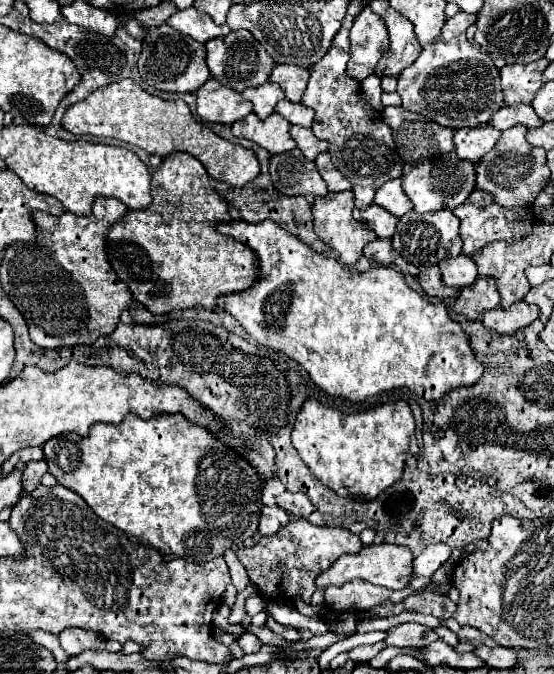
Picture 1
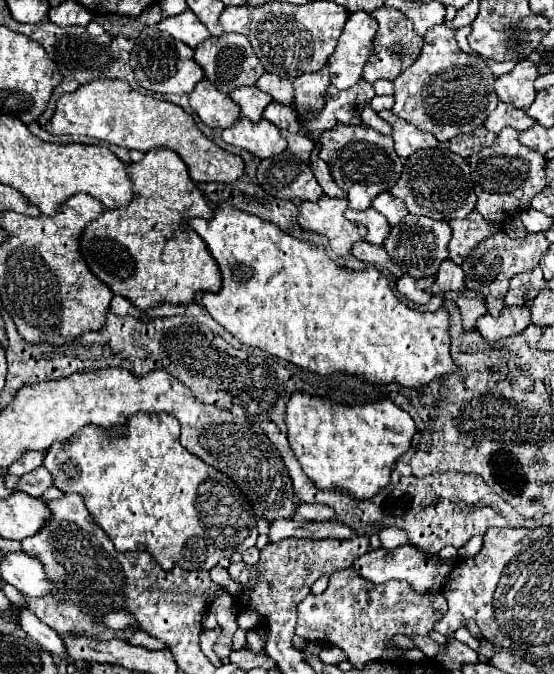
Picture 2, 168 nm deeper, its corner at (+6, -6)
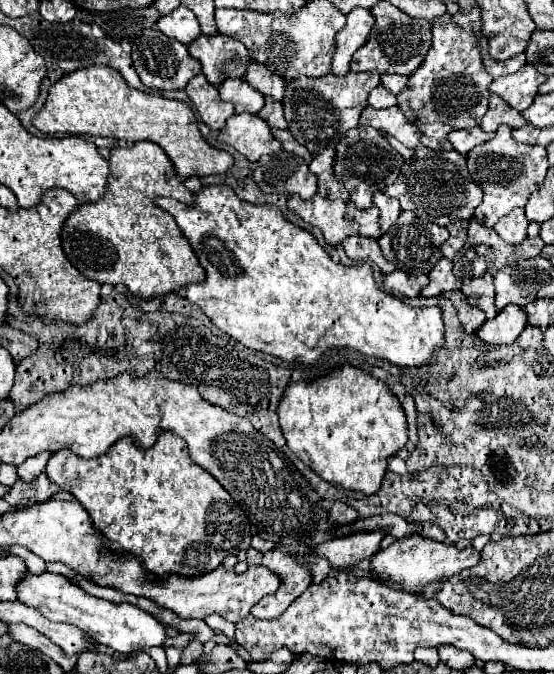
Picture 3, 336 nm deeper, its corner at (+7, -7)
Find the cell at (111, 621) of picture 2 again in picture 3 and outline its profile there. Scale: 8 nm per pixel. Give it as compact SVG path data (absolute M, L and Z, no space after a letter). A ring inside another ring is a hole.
M30 574L30 582L22 582L22 590L18 590L20 602L34 606L40 610L48 620L52 622L64 622L72 624L86 634L90 634L98 644L110 646L116 652L138 652L150 646L162 646L164 640L168 638L166 628L148 612L140 610L138 606L132 604L112 604L108 600L94 598L86 594L80 586L72 584L64 576L58 574Z

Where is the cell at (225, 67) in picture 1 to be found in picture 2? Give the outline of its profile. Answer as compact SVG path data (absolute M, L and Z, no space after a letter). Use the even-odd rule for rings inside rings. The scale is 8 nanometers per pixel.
M223 33L219 37L209 37L205 39L197 49L195 49L195 61L201 65L205 71L207 79L221 91L221 93L231 93L237 87L247 87L255 85L255 81L265 73L263 65L259 63L251 43L243 35L229 35Z

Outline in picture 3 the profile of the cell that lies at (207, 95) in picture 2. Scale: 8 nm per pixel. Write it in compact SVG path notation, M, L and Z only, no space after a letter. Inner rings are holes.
M204 74L194 76L188 86L186 86L186 94L190 96L192 104L196 106L202 122L208 128L214 130L222 130L226 120L234 114L234 106L230 106L230 102L222 102L218 88L212 86Z

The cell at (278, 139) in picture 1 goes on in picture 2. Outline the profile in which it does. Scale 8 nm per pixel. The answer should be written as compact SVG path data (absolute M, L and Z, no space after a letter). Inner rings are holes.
M241 117L233 127L225 129L221 137L225 143L245 149L259 159L275 157L287 149L287 141L281 137L279 127L267 119L253 123L247 121L247 117Z

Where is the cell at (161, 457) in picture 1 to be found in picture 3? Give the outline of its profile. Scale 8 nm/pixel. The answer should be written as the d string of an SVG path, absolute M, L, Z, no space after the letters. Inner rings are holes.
M164 432L158 442L146 450L140 450L128 436L120 438L102 456L92 460L74 456L72 450L54 452L46 466L46 474L90 512L94 526L112 546L138 556L148 574L202 576L218 568L226 556L236 556L250 548L252 530L242 508L230 500L230 494L222 490L222 484L212 474L190 460L186 442L170 432Z

